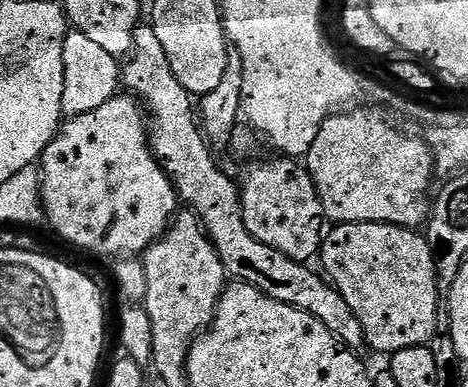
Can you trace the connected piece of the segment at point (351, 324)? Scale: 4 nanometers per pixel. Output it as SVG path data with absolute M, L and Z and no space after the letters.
M142 24L137 27L133 37L133 48L123 66L123 86L130 95L136 96L143 103L144 109L151 112L151 145L153 155L166 174L170 175L177 187L180 201L185 202L190 211L196 214L204 226L206 234L213 242L213 247L219 252L219 256L225 265L226 275L230 279L246 282L255 288L259 288L267 296L279 300L283 304L291 304L303 312L311 312L315 320L323 325L337 337L337 339L350 348L364 347L365 333L363 324L359 324L359 316L351 312L347 300L338 292L336 286L328 277L316 274L312 265L291 260L291 256L283 256L283 252L275 252L275 248L267 248L267 244L259 244L251 232L243 224L243 208L241 207L241 192L238 183L232 182L223 171L217 167L213 159L210 143L207 141L202 127L199 125L198 115L195 113L195 98L179 84L179 76L171 70L171 60L167 60L167 52L163 52L163 44L159 44L159 36L155 36L152 25Z

